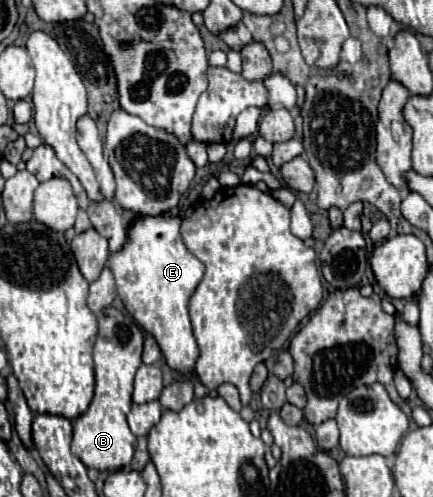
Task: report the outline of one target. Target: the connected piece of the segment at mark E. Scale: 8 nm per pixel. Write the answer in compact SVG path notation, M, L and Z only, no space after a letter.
M158 215L158 217L138 217L128 229L126 245L118 253L112 253L108 259L108 267L114 273L118 295L126 307L126 311L158 341L166 363L172 369L190 373L194 371L194 363L198 359L198 347L192 335L190 317L188 317L188 299L194 293L196 285L204 277L204 265L186 249L180 235L180 217L174 215Z

